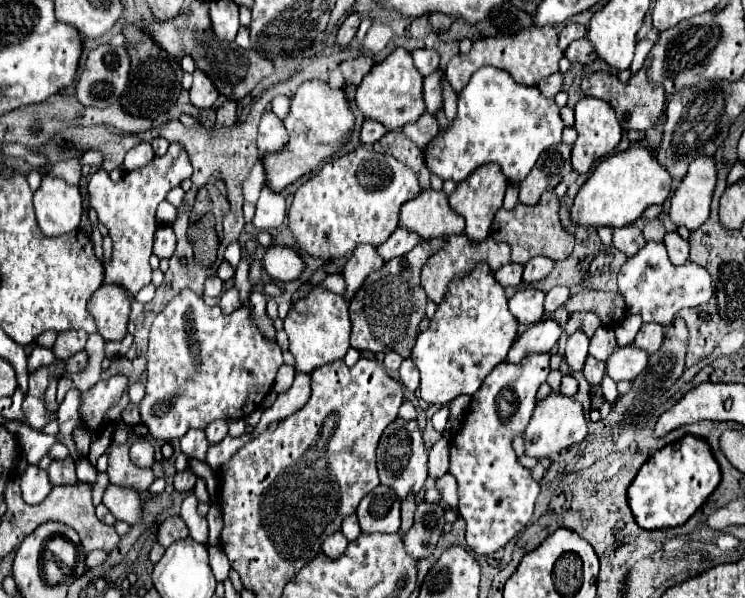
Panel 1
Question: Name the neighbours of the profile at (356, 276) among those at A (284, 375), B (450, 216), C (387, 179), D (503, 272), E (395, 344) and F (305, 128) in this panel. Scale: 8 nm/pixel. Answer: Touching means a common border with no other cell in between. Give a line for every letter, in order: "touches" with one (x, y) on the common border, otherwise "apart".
A: apart
B: apart
C: touches (359, 244)
D: apart
E: touches (365, 280)
F: apart

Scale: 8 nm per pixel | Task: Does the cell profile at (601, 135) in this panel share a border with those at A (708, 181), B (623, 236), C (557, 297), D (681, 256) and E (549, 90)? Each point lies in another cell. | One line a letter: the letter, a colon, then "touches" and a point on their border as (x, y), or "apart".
A: apart
B: apart
C: apart
D: apart
E: apart

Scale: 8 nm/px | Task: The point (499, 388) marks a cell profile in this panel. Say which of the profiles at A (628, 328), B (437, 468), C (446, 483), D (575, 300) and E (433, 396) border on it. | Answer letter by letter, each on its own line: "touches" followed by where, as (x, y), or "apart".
A: apart
B: touches (449, 455)
C: touches (457, 487)
D: apart
E: touches (485, 376)

